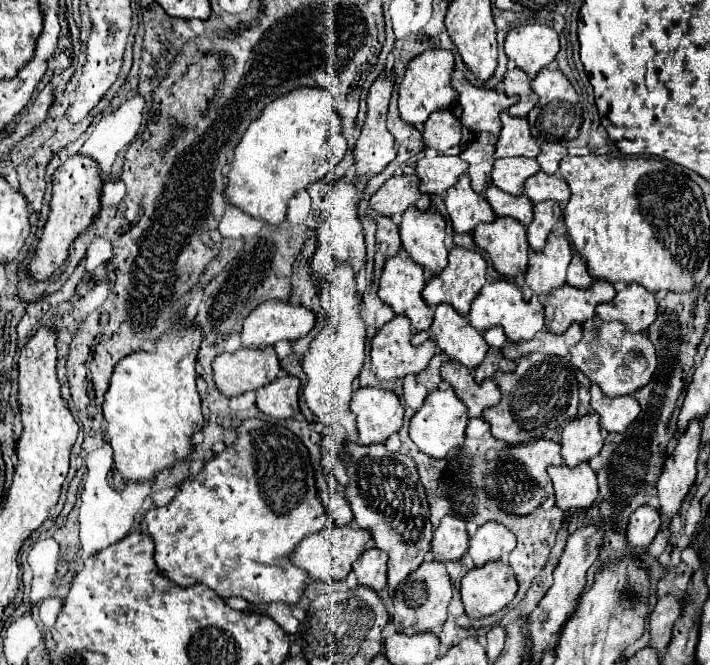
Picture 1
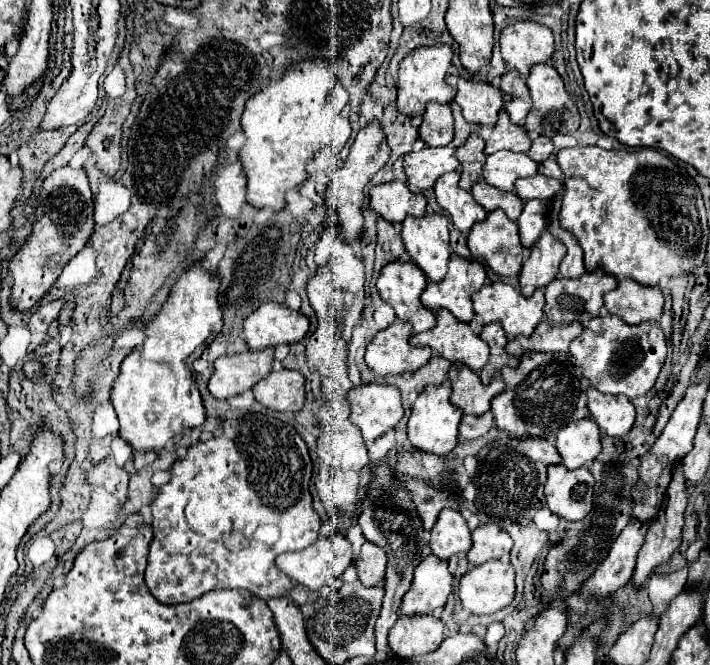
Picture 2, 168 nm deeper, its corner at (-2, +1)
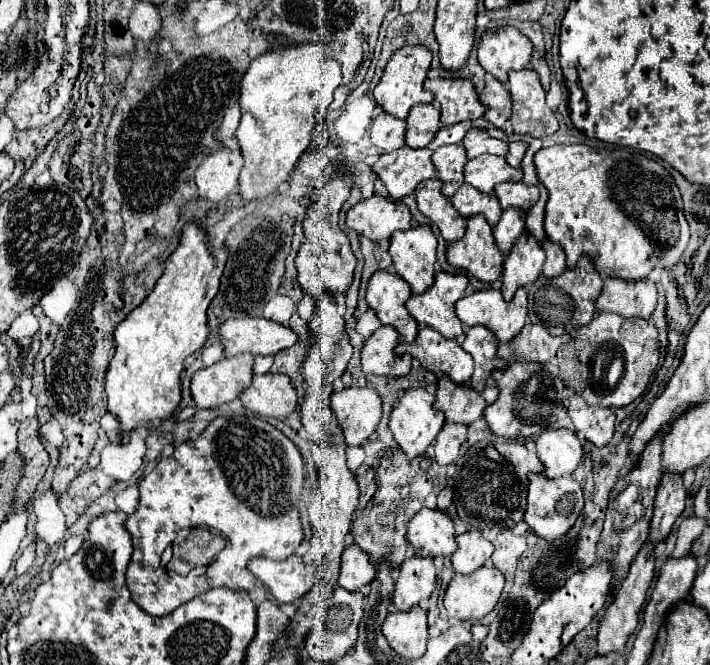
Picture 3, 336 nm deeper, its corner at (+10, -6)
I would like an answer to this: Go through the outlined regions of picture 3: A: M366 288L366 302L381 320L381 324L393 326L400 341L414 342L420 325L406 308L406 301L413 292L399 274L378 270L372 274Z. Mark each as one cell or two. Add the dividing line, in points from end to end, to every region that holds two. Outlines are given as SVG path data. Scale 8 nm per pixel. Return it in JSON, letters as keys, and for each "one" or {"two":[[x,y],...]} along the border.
{"A":"one"}

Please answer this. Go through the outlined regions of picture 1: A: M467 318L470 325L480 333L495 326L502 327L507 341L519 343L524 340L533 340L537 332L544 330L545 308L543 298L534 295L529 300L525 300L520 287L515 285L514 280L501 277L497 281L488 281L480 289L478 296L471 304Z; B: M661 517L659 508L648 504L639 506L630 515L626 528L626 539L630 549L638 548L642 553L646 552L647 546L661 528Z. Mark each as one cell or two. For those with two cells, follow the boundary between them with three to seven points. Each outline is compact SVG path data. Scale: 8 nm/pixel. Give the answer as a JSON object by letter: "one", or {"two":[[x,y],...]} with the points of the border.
{"A":"one","B":"one"}

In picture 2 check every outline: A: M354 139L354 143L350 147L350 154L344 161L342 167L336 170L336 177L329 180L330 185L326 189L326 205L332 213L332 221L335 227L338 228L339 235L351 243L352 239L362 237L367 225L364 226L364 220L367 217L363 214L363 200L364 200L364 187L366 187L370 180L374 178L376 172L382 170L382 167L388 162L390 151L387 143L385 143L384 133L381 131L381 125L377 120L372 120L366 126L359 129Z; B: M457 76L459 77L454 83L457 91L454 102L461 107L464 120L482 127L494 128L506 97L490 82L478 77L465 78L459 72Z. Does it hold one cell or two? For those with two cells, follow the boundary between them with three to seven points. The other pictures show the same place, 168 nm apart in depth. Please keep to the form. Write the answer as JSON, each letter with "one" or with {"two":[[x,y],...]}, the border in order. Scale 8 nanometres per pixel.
{"A":"one","B":"one"}

